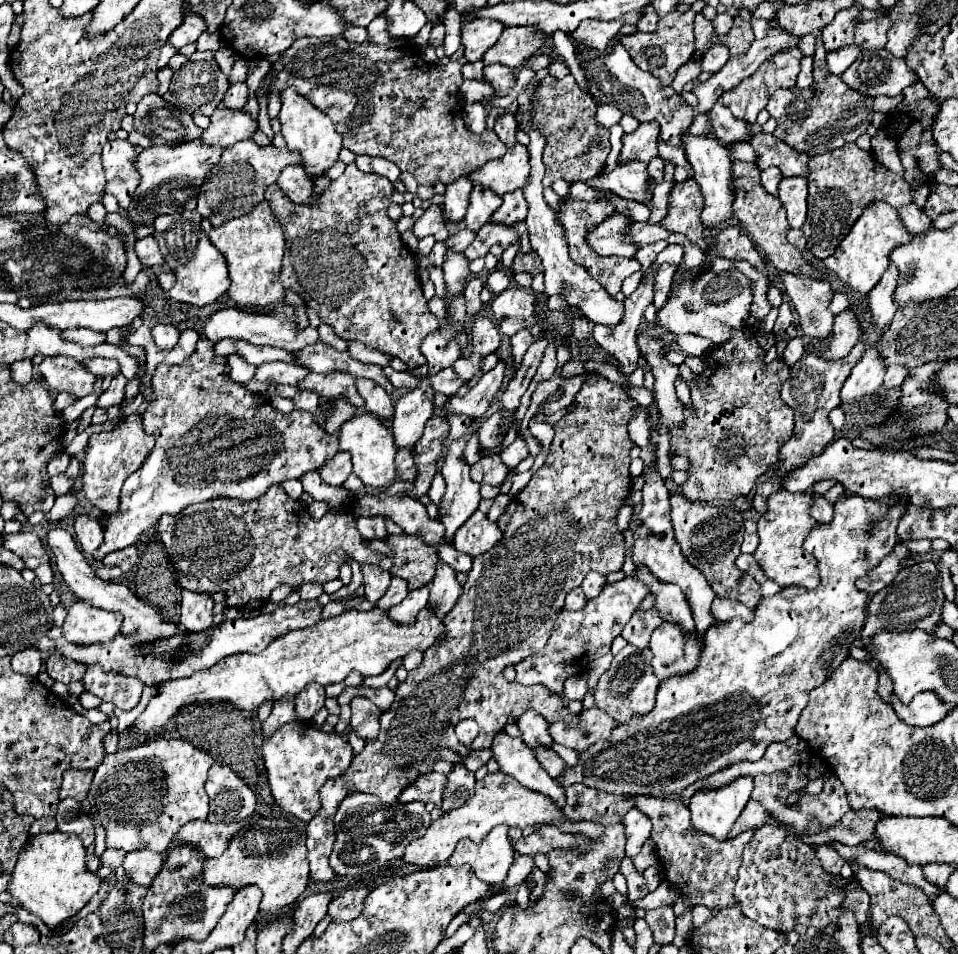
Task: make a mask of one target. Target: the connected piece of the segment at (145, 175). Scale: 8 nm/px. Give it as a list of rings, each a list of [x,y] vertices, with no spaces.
[[[201,140],[183,142],[177,146],[153,146],[139,154],[137,170],[141,174],[141,184],[135,192],[135,198],[125,212],[125,216],[135,224],[153,224],[155,216],[175,214],[183,210],[195,210],[197,196],[205,182],[209,170],[219,162],[225,146],[207,146]]]

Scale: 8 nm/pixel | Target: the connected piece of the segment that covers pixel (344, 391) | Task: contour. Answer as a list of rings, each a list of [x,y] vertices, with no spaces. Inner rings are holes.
[[[331,370],[325,374],[311,372],[305,378],[305,382],[301,382],[299,388],[309,388],[323,398],[347,398],[357,408],[365,406],[365,400],[357,392],[355,378],[349,372],[341,372],[341,370]]]

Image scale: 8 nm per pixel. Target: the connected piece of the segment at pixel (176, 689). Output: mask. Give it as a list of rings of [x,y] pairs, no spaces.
[[[425,606],[413,624],[399,624],[389,618],[387,610],[373,608],[369,612],[345,612],[329,620],[319,620],[311,628],[291,630],[273,640],[261,654],[233,654],[223,658],[211,670],[197,672],[189,678],[161,684],[161,692],[149,702],[147,710],[133,724],[131,732],[151,732],[167,726],[183,706],[205,700],[223,700],[241,710],[257,710],[265,700],[295,696],[303,686],[317,682],[321,686],[341,682],[349,672],[357,670],[363,676],[383,674],[397,658],[407,652],[425,652],[443,638],[445,626],[431,606]]]

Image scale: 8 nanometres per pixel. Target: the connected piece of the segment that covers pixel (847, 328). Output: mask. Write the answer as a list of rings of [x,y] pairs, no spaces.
[[[845,310],[845,312],[835,316],[833,336],[829,340],[825,340],[821,346],[817,346],[817,348],[825,348],[825,350],[811,348],[809,352],[819,354],[825,360],[839,360],[839,358],[847,356],[853,350],[853,346],[861,338],[861,334],[863,334],[861,320],[855,316],[853,310]]]

